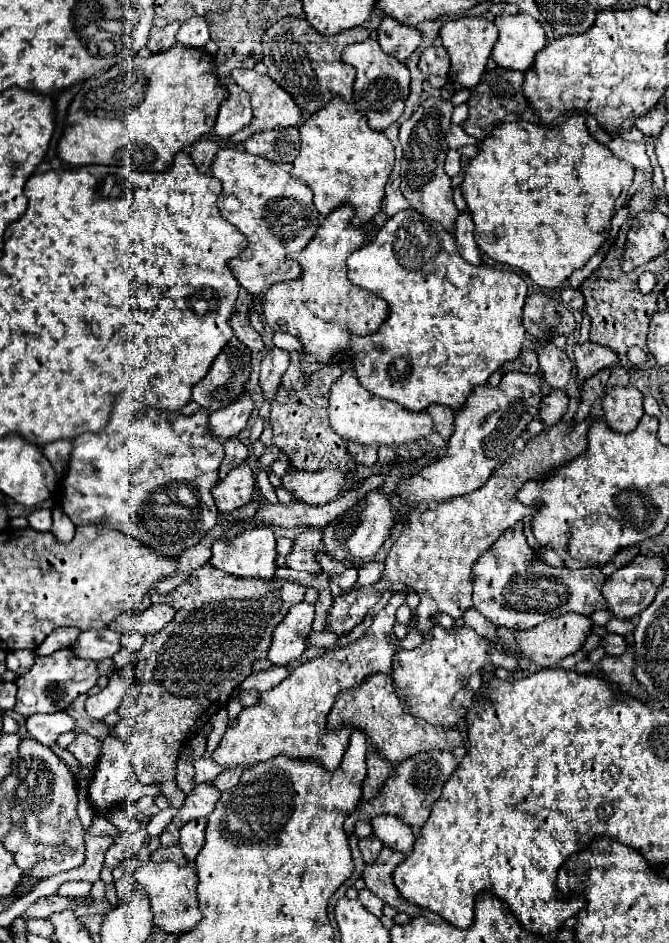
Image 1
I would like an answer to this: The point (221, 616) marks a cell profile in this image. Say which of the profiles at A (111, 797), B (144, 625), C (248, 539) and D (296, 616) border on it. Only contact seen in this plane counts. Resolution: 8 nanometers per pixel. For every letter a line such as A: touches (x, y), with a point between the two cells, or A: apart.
A: touches (133, 756)
B: touches (169, 621)
C: touches (238, 576)
D: touches (277, 625)

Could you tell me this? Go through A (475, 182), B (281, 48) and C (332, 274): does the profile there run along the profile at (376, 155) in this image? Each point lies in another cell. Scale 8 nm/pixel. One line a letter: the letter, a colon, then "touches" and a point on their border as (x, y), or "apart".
A: apart
B: touches (328, 102)
C: touches (353, 215)

